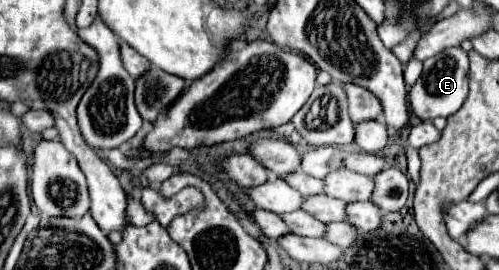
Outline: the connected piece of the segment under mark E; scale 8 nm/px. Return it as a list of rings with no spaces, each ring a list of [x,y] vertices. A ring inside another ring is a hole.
[[[450,47],[442,53],[424,61],[424,71],[416,85],[410,89],[410,109],[422,121],[432,121],[436,117],[450,117],[456,113],[468,97],[468,53],[462,47]]]

